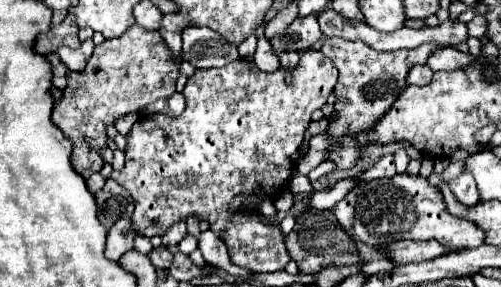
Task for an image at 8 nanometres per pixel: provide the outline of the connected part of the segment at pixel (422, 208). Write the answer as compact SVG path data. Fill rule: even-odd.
M395 174L391 180L371 180L349 192L341 202L333 206L343 230L351 232L353 238L361 240L367 246L387 246L393 240L439 240L449 248L475 248L483 244L483 230L477 228L471 220L457 218L447 212L443 196L435 190L427 178ZM391 184L391 186L387 186ZM417 228L417 232L415 232Z

